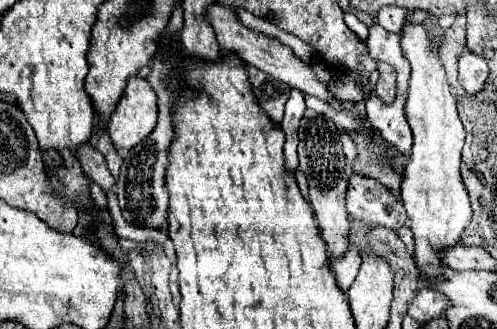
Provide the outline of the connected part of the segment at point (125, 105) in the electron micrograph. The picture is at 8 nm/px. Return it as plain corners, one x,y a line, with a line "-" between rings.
132,75
124,95
108,121
108,133
116,149
132,149
156,127
156,93
150,83

